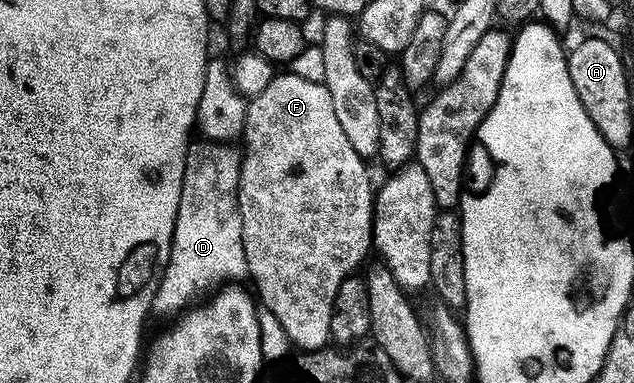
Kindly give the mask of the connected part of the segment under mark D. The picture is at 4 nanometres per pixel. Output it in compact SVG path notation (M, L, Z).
M198 139L186 150L180 207L176 211L168 263L158 280L158 290L150 304L151 314L155 318L177 318L211 291L227 283L241 282L238 280L247 276L242 220L238 206L238 180L242 158L239 150L234 150L234 147L230 143Z

